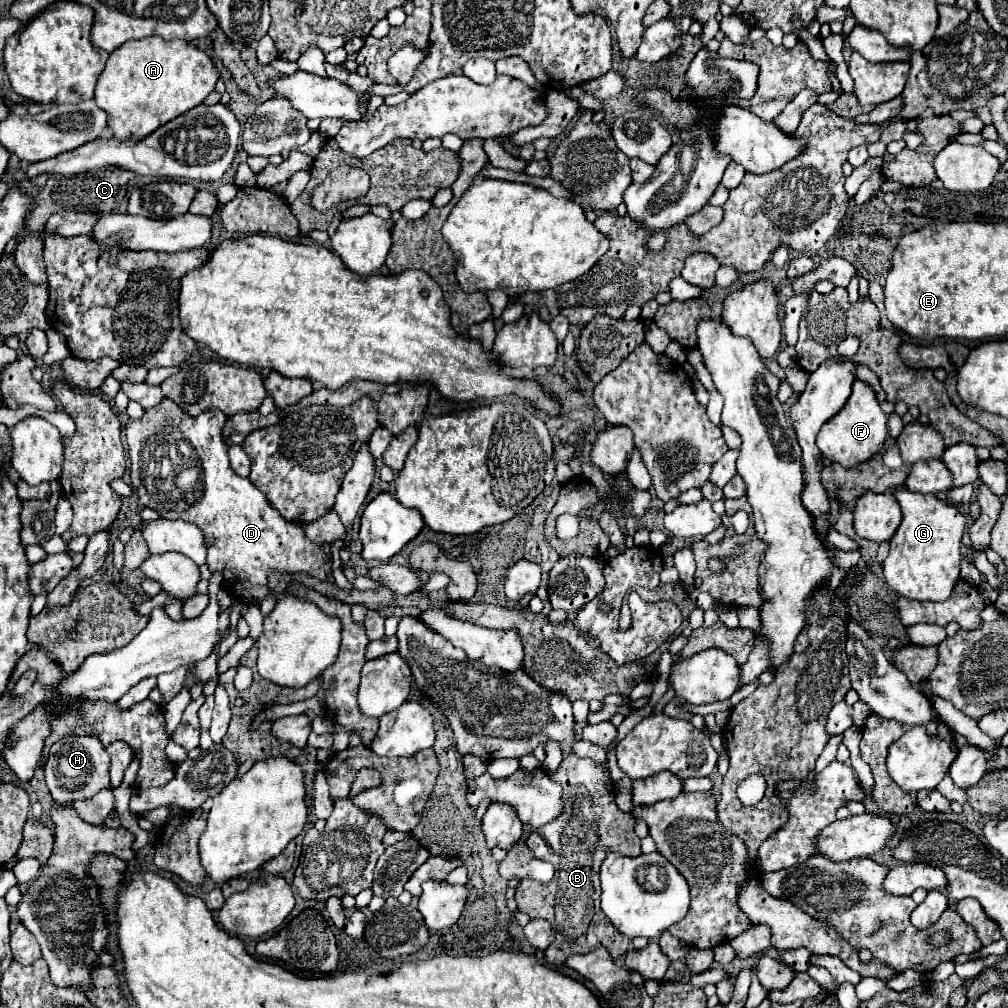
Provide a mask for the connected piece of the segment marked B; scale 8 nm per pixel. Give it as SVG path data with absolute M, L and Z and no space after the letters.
M566 756L560 762L558 770L550 778L562 786L564 810L552 820L552 824L544 824L534 834L530 834L526 844L534 852L536 858L540 858L544 862L550 862L554 866L556 874L554 874L550 884L538 884L536 880L522 880L518 884L516 896L514 896L516 902L518 902L518 910L526 912L530 918L544 918L544 920L548 920L552 924L552 928L556 932L556 940L544 952L546 960L550 964L560 968L570 954L580 954L580 952L584 954L584 952L594 950L596 946L608 948L610 956L616 960L618 956L628 952L630 938L622 936L610 924L610 920L606 920L606 914L600 908L600 864L602 864L602 860L604 860L608 850L616 850L616 852L626 854L626 856L642 854L640 838L634 832L636 820L632 818L630 812L622 812L616 806L614 796L606 788L606 784L608 784L606 772L600 766L596 766L592 760L582 760L582 758L576 758L576 756Z

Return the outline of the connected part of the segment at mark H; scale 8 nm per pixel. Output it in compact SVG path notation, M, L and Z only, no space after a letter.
M68 736L50 746L50 756L44 764L44 778L56 802L76 802L92 798L98 790L110 788L108 752L96 736Z

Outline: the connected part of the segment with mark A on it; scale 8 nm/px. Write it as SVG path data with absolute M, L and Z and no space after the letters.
M154 36L126 42L110 54L98 78L94 100L106 112L108 128L118 140L138 142L162 124L198 106L214 90L216 80L218 72L202 50L184 40L164 42Z

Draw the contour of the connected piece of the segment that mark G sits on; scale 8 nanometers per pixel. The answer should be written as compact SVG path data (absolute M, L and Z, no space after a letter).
M898 490L896 500L902 508L902 524L890 540L888 558L882 562L886 584L908 600L944 602L950 598L954 584L960 578L960 540L966 518L956 506L938 500L934 494L918 494Z

